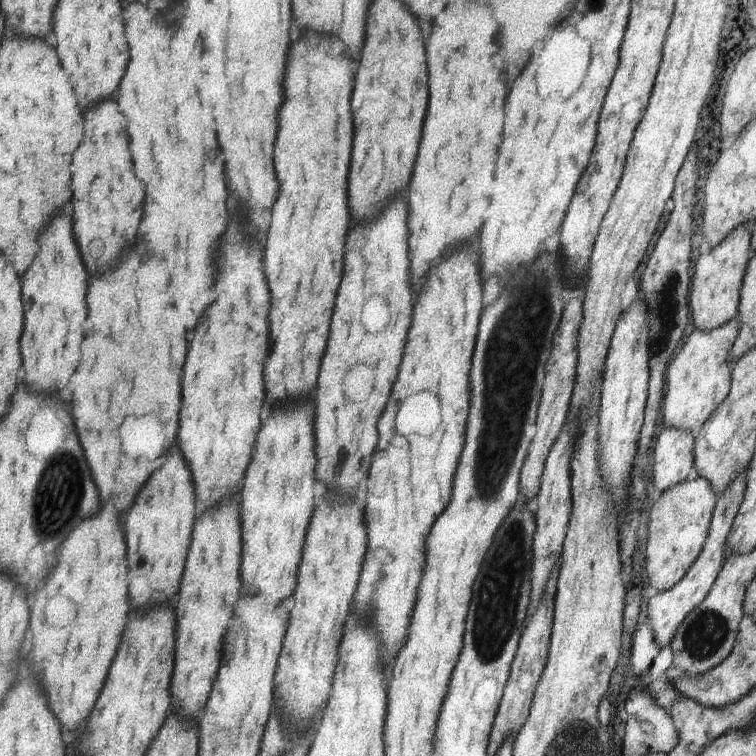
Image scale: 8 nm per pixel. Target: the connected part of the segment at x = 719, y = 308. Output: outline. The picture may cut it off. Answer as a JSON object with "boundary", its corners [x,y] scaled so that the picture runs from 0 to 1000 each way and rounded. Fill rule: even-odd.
{"boundary":[[[976,298],[970,302],[951,323],[935,336],[923,337],[919,344],[914,382],[910,392],[910,406],[921,435],[940,438],[958,427],[975,421],[978,384],[983,372],[984,358],[993,341],[992,298]]]}

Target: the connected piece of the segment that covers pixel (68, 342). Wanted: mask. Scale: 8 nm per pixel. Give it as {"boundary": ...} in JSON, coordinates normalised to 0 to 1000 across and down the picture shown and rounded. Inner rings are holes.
{"boundary":[[[78,283],[60,302],[54,331],[30,368],[30,402],[36,405],[36,437],[30,442],[33,503],[46,516],[83,516],[97,492],[102,492],[110,455],[110,426],[115,423],[115,373],[118,360],[110,349],[107,331],[97,310],[97,288]],[[65,349],[65,365],[62,365]]]}

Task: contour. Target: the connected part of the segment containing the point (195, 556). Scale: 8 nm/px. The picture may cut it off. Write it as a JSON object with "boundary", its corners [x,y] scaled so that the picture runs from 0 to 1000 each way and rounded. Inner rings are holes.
{"boundary":[[[319,649],[303,664],[279,675],[266,675],[257,698],[247,734],[245,759],[233,792],[234,854],[231,854],[231,902],[229,942],[242,952],[255,954],[255,944],[271,937],[294,880],[300,825],[311,810],[311,799],[321,787],[319,749],[321,738],[321,697],[319,690]]]}

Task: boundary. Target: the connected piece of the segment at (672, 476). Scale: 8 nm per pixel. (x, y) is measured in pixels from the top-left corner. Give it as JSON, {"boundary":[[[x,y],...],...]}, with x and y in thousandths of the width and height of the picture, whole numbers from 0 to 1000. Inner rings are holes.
{"boundary":[[[877,565],[864,590],[864,644],[880,649],[906,636],[917,616],[918,574],[894,565]]]}

